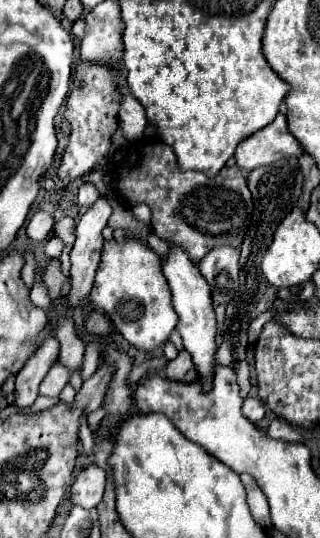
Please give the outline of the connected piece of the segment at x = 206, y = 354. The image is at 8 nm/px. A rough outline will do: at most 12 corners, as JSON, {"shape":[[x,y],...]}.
{"shape":[[184,248],[168,278],[184,350],[212,390],[216,312],[210,286]]}

